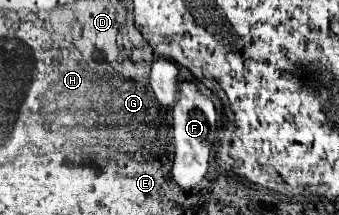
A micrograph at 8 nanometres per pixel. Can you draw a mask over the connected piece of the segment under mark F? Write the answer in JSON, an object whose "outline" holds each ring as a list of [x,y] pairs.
{"outline":[[[180,82],[178,88],[178,100],[172,106],[174,116],[174,164],[172,164],[172,176],[176,184],[182,190],[196,188],[206,174],[210,172],[210,150],[216,140],[218,130],[218,112],[214,108],[214,102],[200,92],[200,88],[194,82]]]}

